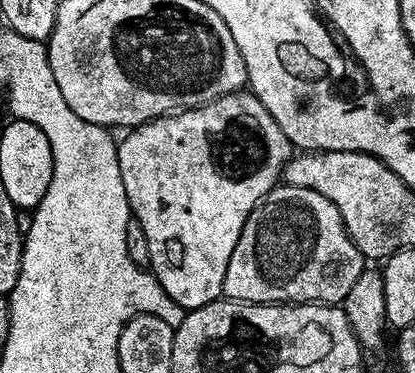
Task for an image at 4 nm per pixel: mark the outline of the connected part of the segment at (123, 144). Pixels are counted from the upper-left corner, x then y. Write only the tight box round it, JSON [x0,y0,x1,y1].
[118,90,292,309]

